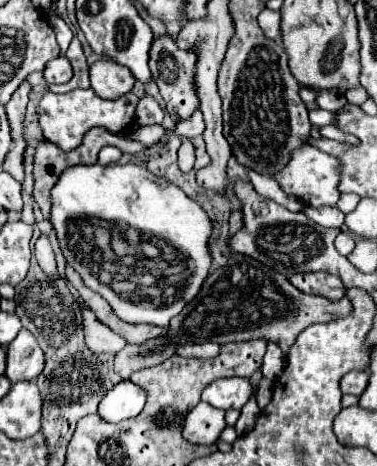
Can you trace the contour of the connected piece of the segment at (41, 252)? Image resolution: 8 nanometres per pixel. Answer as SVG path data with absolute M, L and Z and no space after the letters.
M41 236L35 244L35 258L39 262L39 266L45 270L45 274L53 276L57 274L57 264L55 264L55 254L51 250L51 244L47 240L47 236Z

